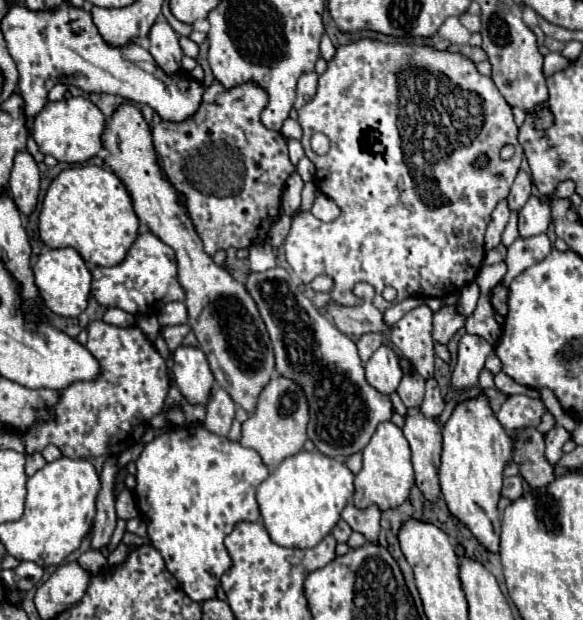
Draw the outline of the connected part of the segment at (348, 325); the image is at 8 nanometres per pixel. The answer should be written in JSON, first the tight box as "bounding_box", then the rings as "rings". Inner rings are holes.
{"bounding_box":[325,283,389,336],"rings":[[[358,283],[353,292],[363,300],[359,306],[343,306],[337,302],[327,302],[325,310],[333,324],[347,336],[351,334],[367,334],[367,332],[381,332],[389,334],[389,326],[383,324],[383,314],[372,304],[374,289],[367,283]]]}

